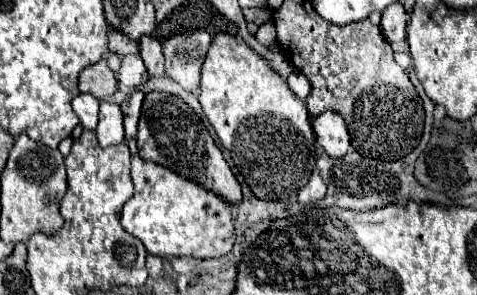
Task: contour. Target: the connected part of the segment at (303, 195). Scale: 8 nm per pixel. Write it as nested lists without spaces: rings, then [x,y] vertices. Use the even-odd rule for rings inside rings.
[[[313,173],[313,177],[309,179],[309,185],[305,185],[305,189],[301,189],[299,193],[299,203],[309,205],[315,201],[321,201],[323,197],[325,197],[325,183],[317,173]]]

